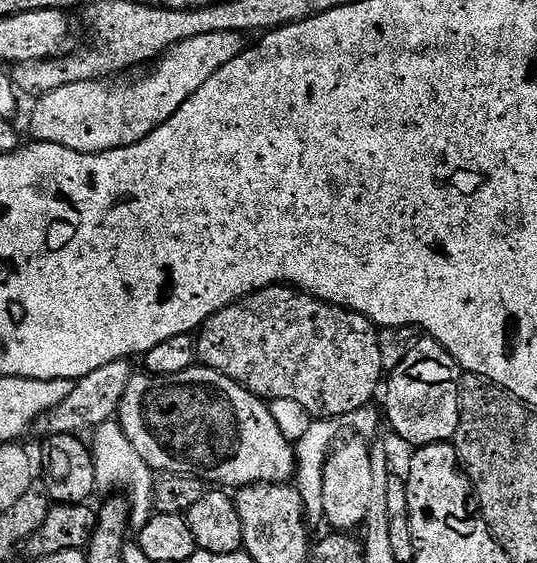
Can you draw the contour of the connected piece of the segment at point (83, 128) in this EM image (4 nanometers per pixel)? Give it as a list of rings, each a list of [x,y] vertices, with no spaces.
[[[219,32],[218,34],[198,34],[198,38],[186,38],[186,42],[178,42],[173,48],[168,49],[163,56],[155,61],[152,73],[145,80],[136,80],[133,84],[112,84],[116,82],[105,82],[104,80],[87,80],[86,82],[74,82],[70,86],[62,86],[53,92],[47,92],[45,96],[39,97],[35,101],[36,104],[32,108],[32,117],[28,120],[28,132],[33,141],[50,142],[58,146],[66,146],[70,150],[78,150],[79,152],[109,152],[110,150],[118,150],[126,146],[134,146],[140,144],[142,138],[146,138],[158,126],[162,126],[169,118],[178,110],[178,106],[182,106],[182,102],[186,102],[190,98],[190,94],[194,94],[205,82],[210,82],[210,78],[214,73],[226,66],[226,62],[230,62],[234,57],[239,56],[246,47],[245,37],[238,32]]]

